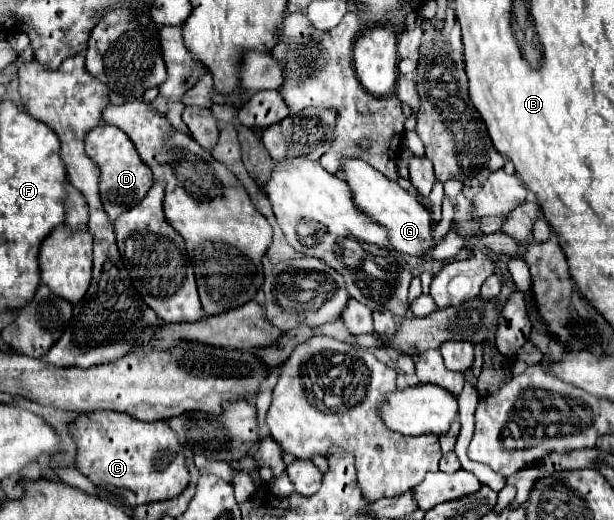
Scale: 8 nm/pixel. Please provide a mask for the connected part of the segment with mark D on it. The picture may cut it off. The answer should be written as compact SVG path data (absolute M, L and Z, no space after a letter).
M100 124L94 130L90 130L86 136L86 152L100 168L100 198L110 220L116 220L120 214L140 204L150 186L154 184L150 166L142 162L132 140L116 126Z

